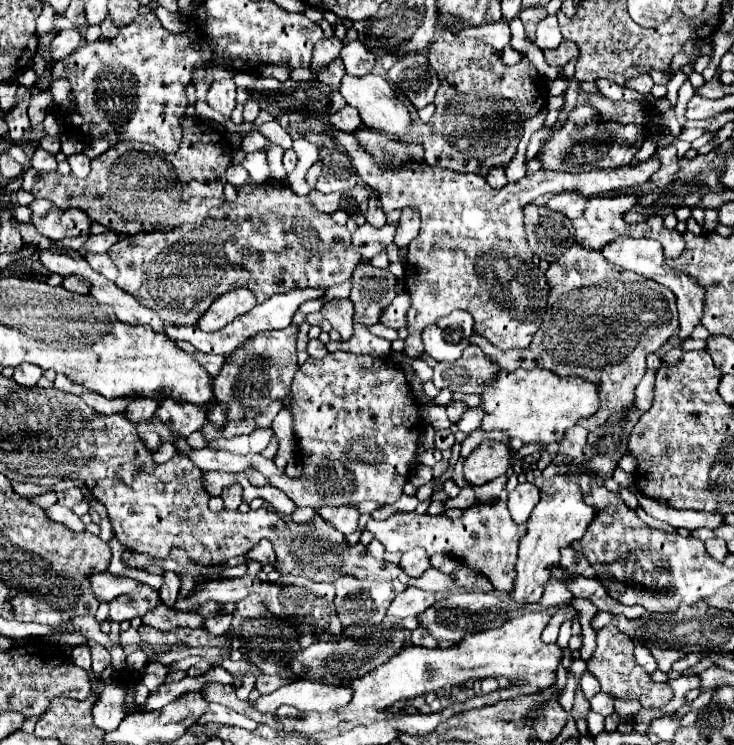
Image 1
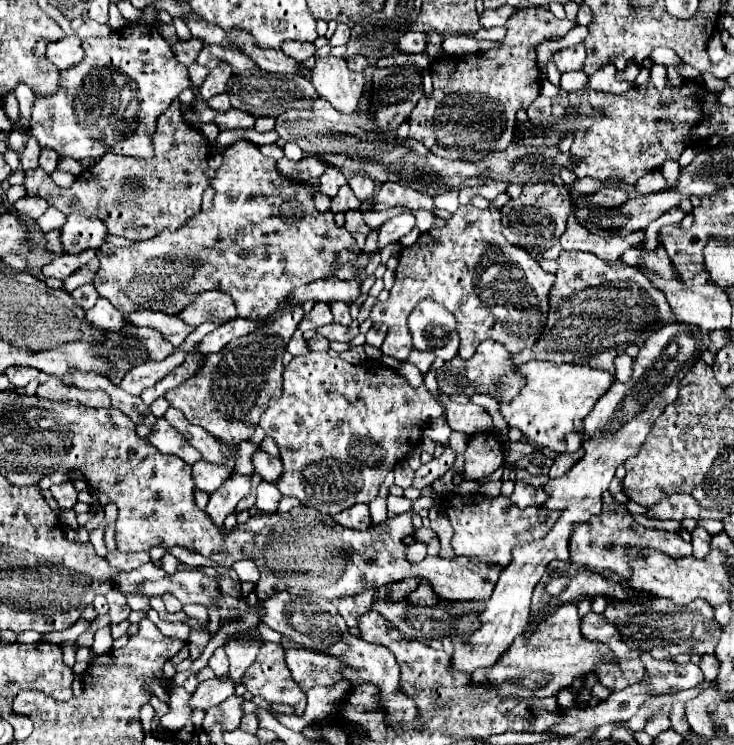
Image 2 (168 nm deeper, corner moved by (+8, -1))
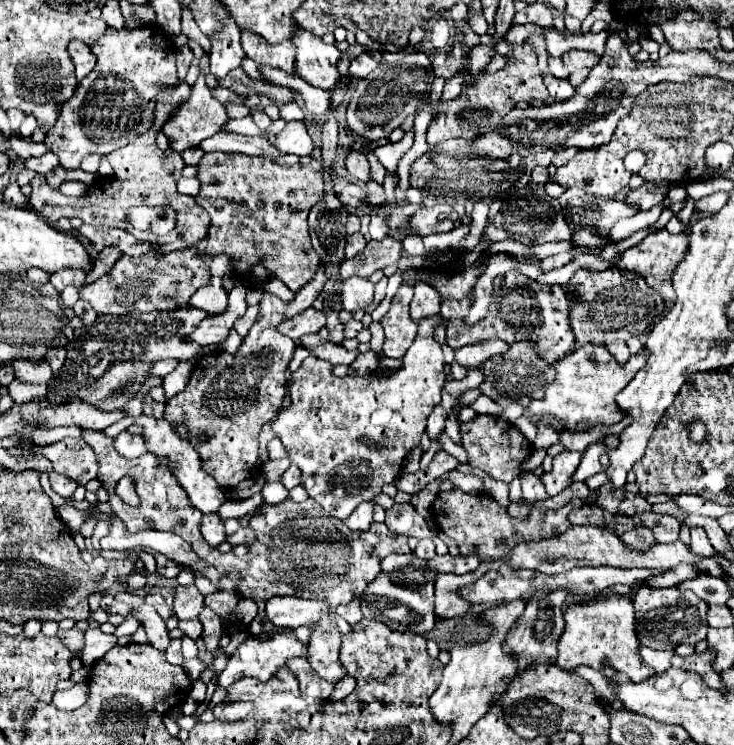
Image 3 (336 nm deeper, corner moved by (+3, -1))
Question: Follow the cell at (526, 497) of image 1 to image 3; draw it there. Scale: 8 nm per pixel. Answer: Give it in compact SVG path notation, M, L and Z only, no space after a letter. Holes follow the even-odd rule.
M523 471L521 485L523 485L523 501L525 503L535 503L535 501L547 499L545 487L543 487L543 483L539 481L539 477L533 471Z

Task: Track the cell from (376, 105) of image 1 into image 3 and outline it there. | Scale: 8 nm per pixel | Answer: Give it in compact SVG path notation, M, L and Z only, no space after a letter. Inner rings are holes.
M299 25L297 29L301 29L301 33L297 33L291 41L295 45L295 73L309 85L325 91L333 89L341 81L337 73L337 59L341 57L341 51L335 45L325 45L321 37L311 31Z

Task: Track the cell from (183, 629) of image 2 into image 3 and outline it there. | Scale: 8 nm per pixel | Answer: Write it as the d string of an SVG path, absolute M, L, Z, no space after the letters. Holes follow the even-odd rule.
M149 605L129 609L129 615L133 615L147 631L148 642L158 650L165 652L170 644L168 630L165 621L155 613L155 609L149 609Z

